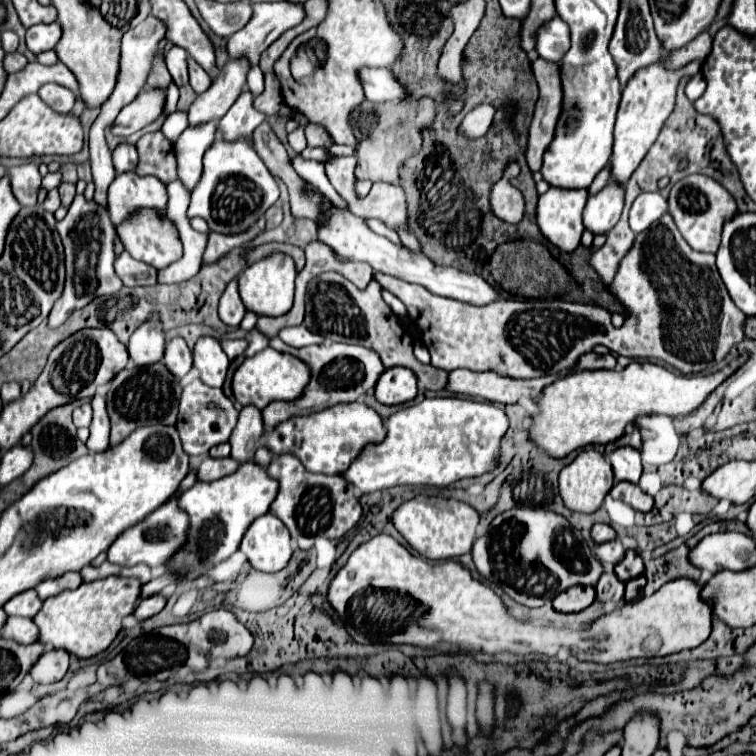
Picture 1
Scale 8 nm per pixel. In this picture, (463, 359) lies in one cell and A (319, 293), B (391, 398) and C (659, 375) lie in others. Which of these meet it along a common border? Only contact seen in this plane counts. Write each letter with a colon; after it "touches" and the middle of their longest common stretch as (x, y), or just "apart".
A: touches (439, 368)
B: apart
C: touches (693, 373)

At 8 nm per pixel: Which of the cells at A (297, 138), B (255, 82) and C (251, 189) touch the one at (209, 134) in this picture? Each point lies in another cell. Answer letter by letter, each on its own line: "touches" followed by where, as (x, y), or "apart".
A: apart
B: apart
C: touches (202, 162)

